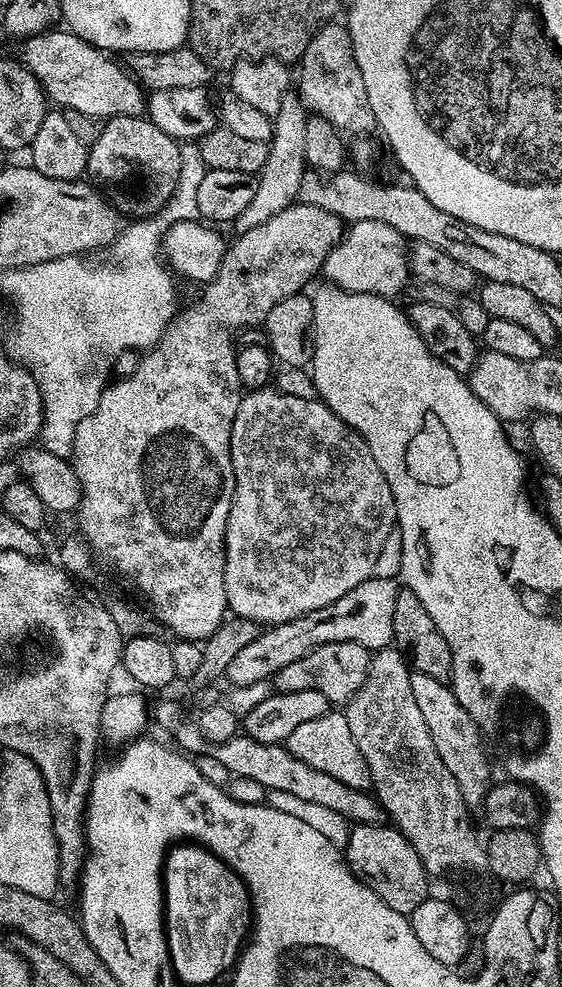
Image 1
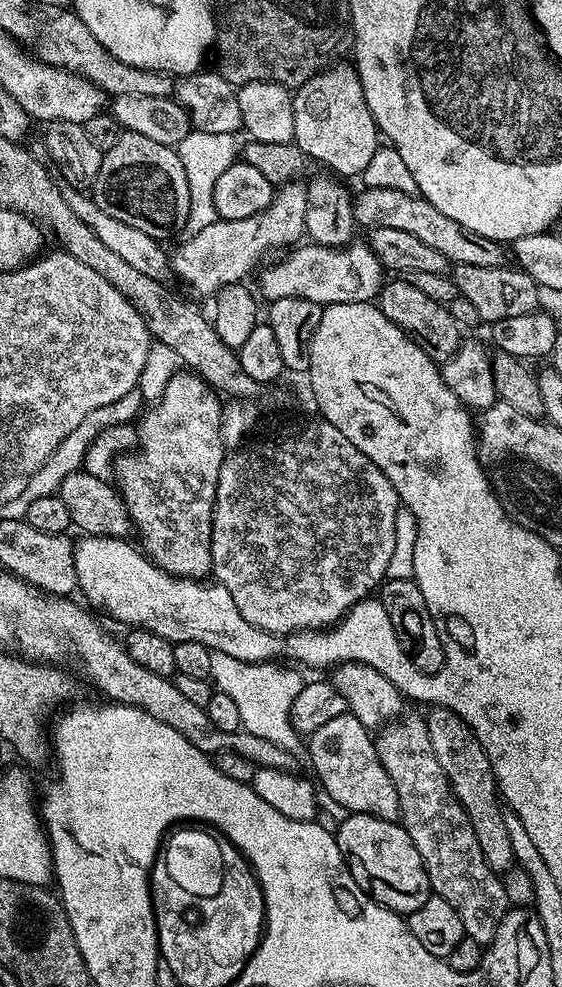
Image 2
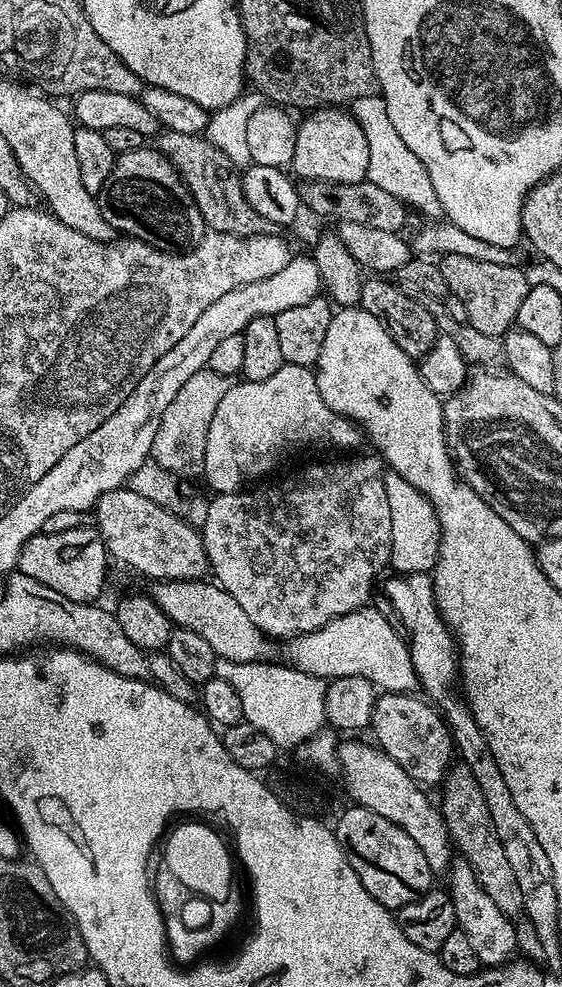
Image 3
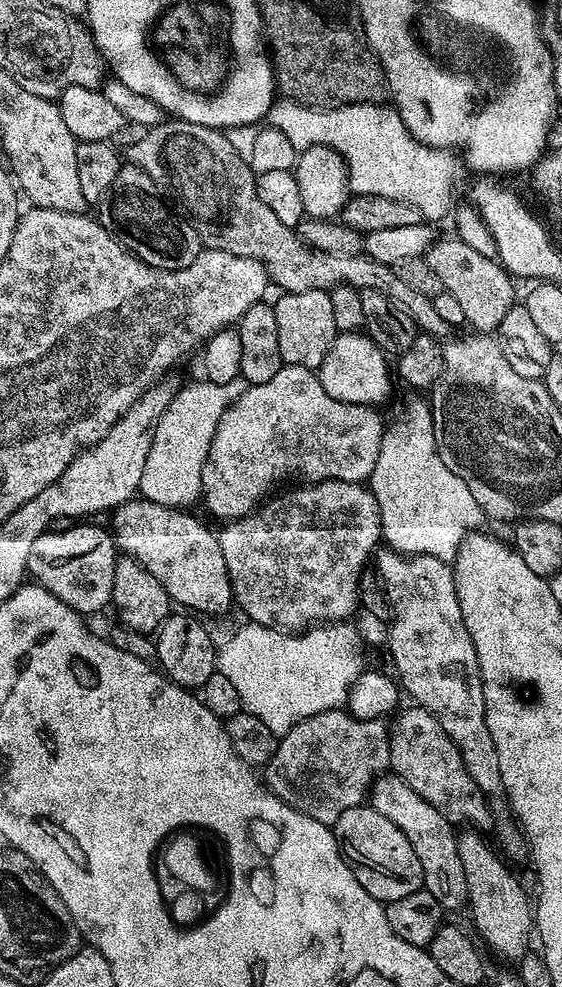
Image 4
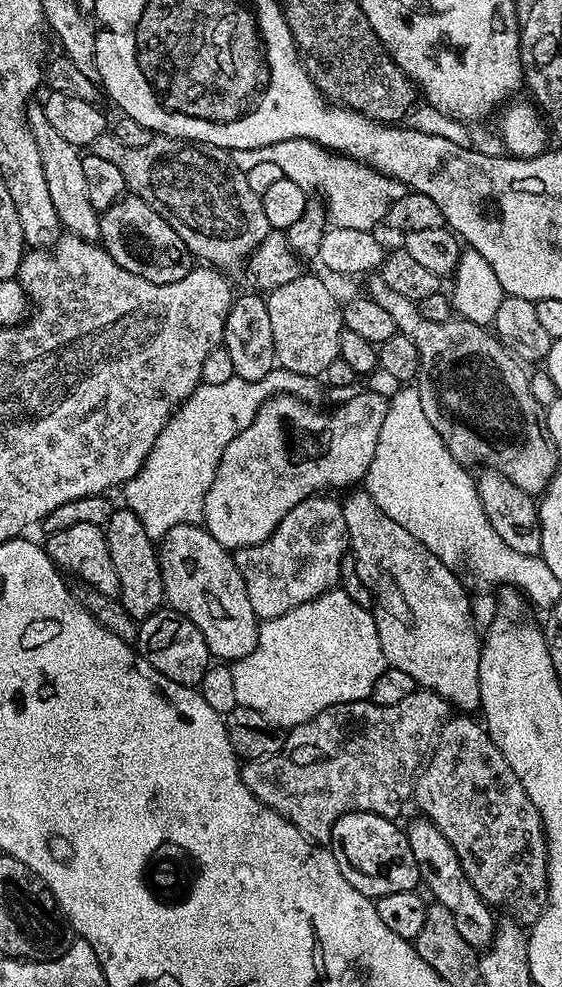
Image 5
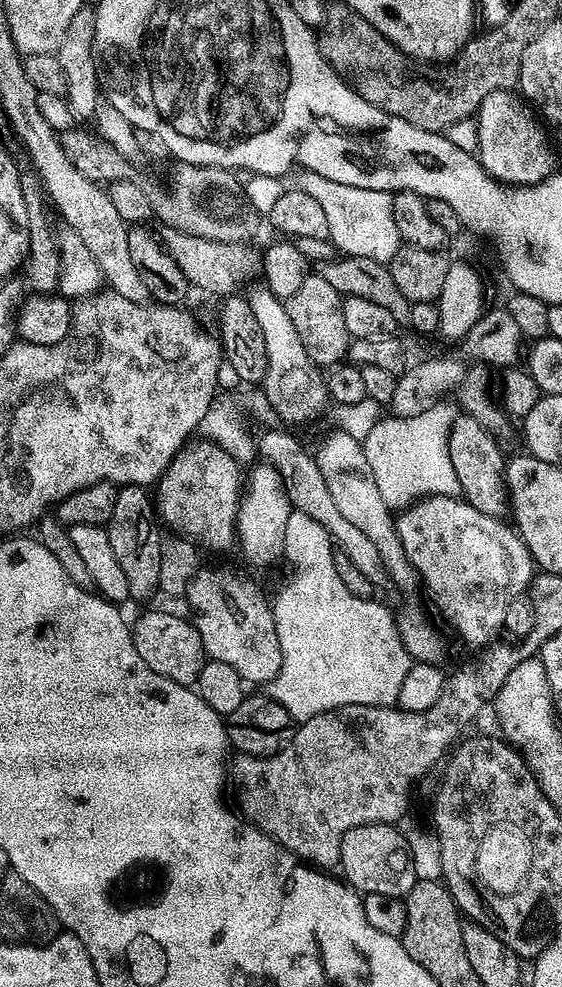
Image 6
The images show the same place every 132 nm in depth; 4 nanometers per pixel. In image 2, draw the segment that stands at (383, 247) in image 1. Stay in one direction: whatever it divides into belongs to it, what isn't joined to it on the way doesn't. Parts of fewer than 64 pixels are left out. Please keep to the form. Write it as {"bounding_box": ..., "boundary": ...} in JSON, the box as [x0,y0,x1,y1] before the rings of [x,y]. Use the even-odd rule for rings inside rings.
{"bounding_box":[264,242,386,306],"boundary":[[[304,242],[293,247],[285,260],[280,260],[264,276],[265,301],[271,302],[278,298],[306,298],[321,306],[329,304],[366,304],[375,301],[380,287],[386,283],[386,269],[367,243],[353,242],[344,247],[328,247],[326,245]]]}

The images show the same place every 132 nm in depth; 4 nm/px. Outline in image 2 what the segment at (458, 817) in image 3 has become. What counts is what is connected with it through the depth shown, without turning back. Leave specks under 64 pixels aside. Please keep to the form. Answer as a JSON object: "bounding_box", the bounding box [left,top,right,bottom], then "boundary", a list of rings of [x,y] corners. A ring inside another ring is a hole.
{"bounding_box":[426,706,514,874],"boundary":[[[439,706],[433,708],[433,712],[426,716],[430,745],[433,746],[438,764],[448,780],[451,795],[464,808],[465,814],[472,823],[486,862],[493,871],[503,874],[513,867],[514,857],[510,846],[510,834],[504,822],[504,812],[498,803],[496,775],[492,773],[490,758],[486,758],[486,750],[482,750],[470,726],[466,726],[466,722],[458,718],[458,714],[454,714],[449,708]]]}

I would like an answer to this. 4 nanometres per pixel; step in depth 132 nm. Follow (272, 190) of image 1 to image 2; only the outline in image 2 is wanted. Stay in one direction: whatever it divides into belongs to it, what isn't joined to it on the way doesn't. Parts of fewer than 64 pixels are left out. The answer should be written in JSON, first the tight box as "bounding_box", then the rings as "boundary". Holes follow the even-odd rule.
{"bounding_box":[170,181,306,297],"boundary":[[[289,181],[275,189],[272,204],[266,210],[245,220],[217,219],[193,236],[170,256],[170,268],[177,272],[190,287],[202,295],[211,297],[224,284],[239,284],[244,275],[275,248],[287,249],[301,241],[305,235],[306,187],[299,181]]]}

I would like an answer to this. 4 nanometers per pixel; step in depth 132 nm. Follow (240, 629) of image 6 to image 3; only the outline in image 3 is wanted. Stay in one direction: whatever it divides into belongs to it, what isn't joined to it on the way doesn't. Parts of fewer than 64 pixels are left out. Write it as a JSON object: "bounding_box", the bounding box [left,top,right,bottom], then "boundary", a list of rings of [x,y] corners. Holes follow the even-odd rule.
{"bounding_box":[94,487,209,582],"boundary":[[[126,487],[110,490],[110,494],[98,498],[94,515],[95,527],[108,545],[109,553],[126,567],[149,576],[152,582],[198,580],[205,575],[203,572],[209,571],[203,535],[150,498],[142,498]]]}

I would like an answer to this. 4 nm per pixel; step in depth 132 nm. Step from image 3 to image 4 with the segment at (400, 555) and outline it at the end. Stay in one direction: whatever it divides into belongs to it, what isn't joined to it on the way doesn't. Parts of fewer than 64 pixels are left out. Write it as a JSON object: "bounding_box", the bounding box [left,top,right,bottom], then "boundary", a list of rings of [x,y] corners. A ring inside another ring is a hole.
{"bounding_box":[370,395,486,562],"boundary":[[[408,395],[412,396],[405,398],[396,421],[385,427],[382,450],[378,450],[378,462],[374,462],[370,477],[380,511],[380,531],[398,552],[452,562],[486,517],[478,502],[474,502],[470,486],[449,470],[438,454],[431,403],[420,397],[423,395]]]}

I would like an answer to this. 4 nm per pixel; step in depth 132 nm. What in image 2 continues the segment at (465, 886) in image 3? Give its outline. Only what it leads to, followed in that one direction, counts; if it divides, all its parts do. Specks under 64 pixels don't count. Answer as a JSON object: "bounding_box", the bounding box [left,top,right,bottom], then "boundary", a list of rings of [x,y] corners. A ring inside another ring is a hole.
{"bounding_box":[375,719,510,946],"boundary":[[[423,719],[403,720],[396,720],[387,725],[375,739],[379,760],[398,791],[400,823],[422,856],[433,893],[444,898],[446,902],[450,902],[454,910],[458,911],[465,935],[486,946],[491,943],[497,927],[500,925],[501,918],[510,908],[503,879],[486,862],[477,835],[474,834],[472,823],[465,814],[464,808],[457,803],[455,797],[451,796],[448,780],[438,764],[433,746],[430,745],[427,723]]]}

